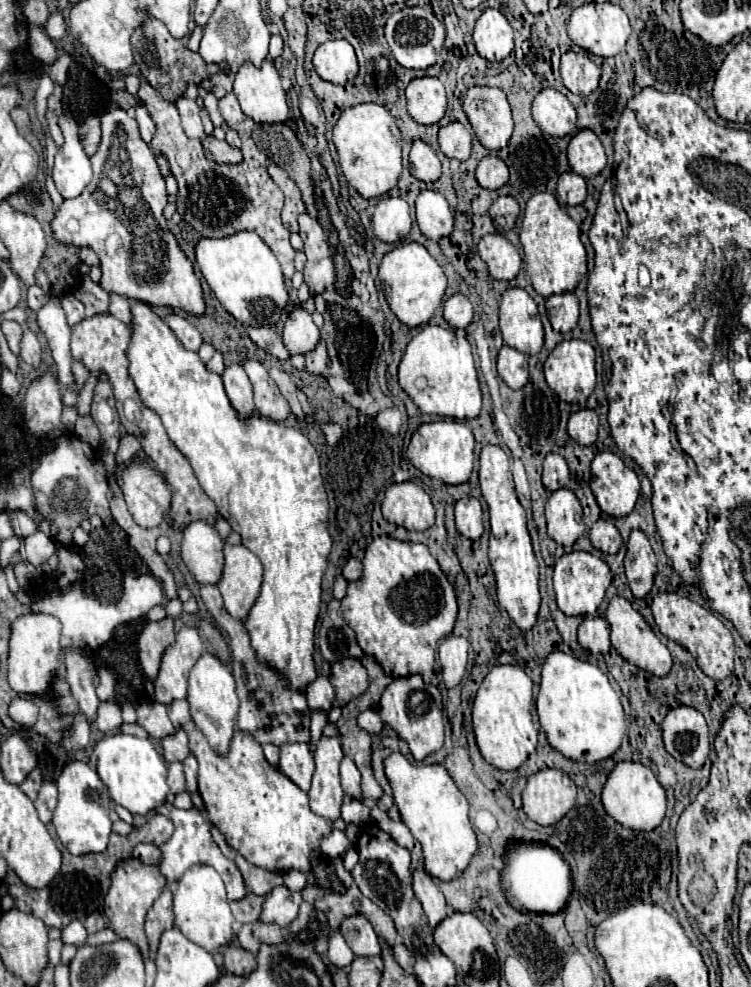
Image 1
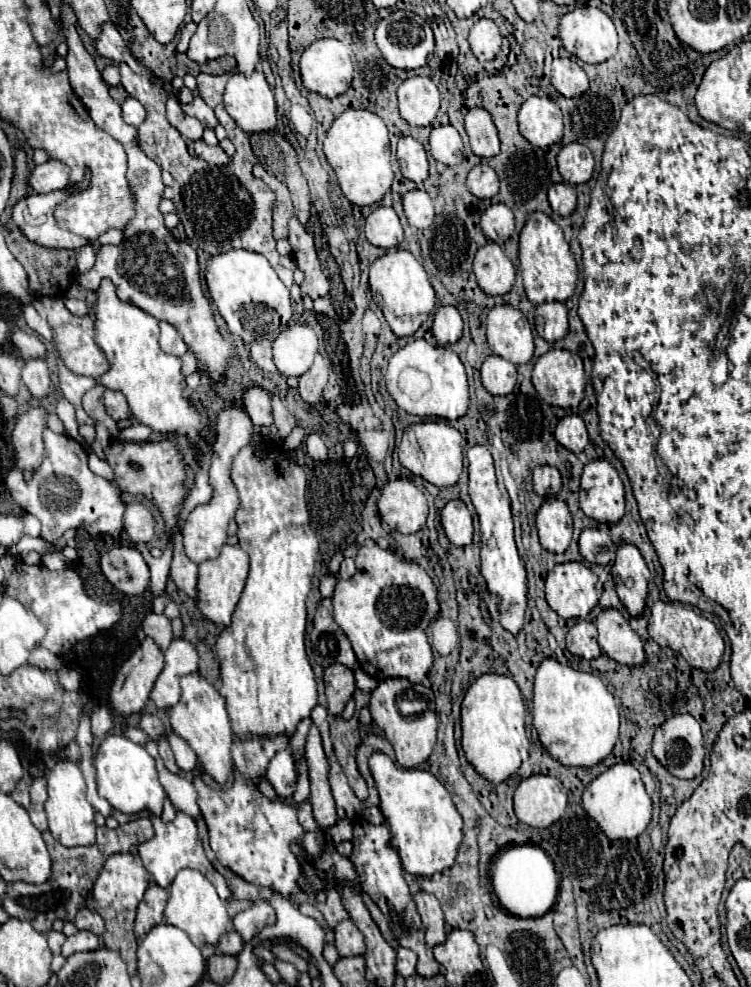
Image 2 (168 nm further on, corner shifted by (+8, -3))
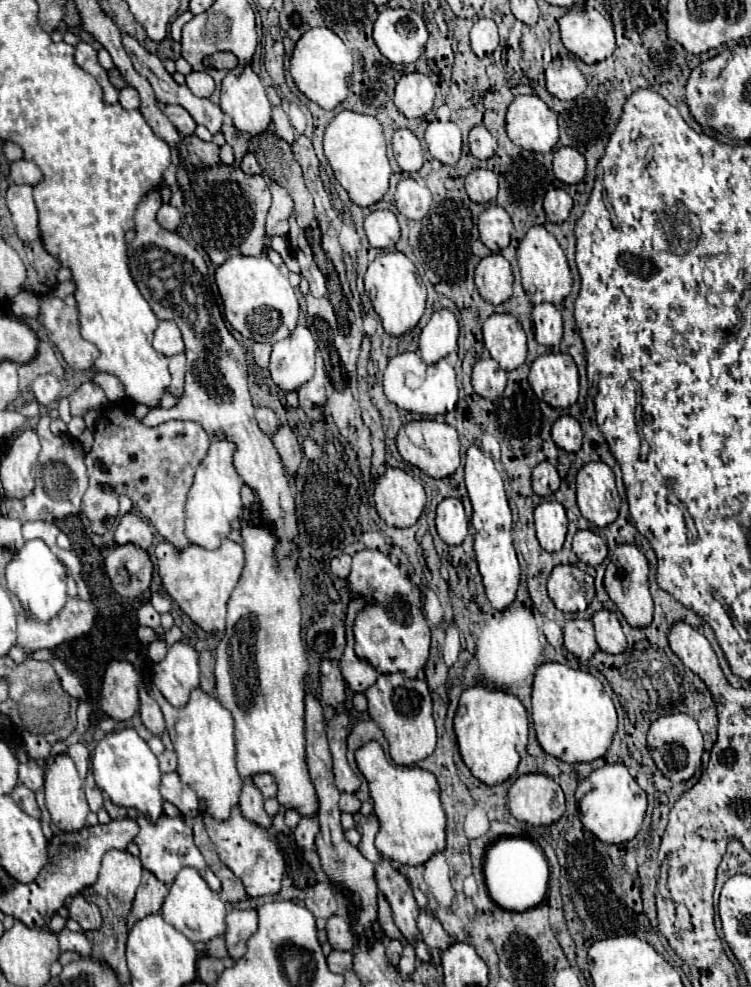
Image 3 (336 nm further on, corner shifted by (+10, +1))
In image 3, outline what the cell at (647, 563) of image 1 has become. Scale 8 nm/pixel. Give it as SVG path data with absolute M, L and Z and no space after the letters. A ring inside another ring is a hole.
M636 545L616 547L612 559L606 565L604 587L608 591L608 597L616 603L618 611L628 621L628 625L634 625L634 627L650 625L652 615L654 615L654 601L652 601L652 595L648 589L648 561Z

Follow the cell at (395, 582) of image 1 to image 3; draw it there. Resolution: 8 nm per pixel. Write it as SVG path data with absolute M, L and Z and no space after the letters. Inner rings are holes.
M364 549L352 557L348 581L350 593L372 595L378 601L378 605L358 613L354 621L352 633L358 659L366 659L378 673L400 671L410 679L416 677L424 667L430 649L430 627L422 613L422 595L416 585L378 549Z

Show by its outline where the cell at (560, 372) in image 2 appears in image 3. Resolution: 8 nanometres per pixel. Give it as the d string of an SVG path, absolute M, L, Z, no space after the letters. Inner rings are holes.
M566 353L540 355L530 367L528 383L538 399L556 409L566 409L578 399L578 369Z

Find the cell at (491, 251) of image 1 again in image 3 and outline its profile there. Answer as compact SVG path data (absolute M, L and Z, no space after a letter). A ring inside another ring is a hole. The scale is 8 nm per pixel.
M492 253L476 265L476 277L474 277L476 289L482 295L482 299L492 305L500 305L510 299L512 281L514 275L510 263L500 253Z

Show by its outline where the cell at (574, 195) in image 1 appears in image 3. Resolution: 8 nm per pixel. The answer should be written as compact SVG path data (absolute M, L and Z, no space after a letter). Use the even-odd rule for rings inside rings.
M550 189L544 197L544 213L550 223L564 223L572 209L572 197L564 189Z

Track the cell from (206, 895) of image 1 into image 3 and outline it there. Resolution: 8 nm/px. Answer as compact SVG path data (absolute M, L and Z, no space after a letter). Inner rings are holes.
M190 867L182 869L176 875L176 881L172 883L172 887L170 887L168 895L166 895L160 913L162 913L166 923L170 923L180 933L184 933L192 943L196 943L196 941L206 943L206 941L210 941L214 937L224 935L224 931L226 931L226 923L224 923L226 905L220 901L218 893L212 891L206 885L206 881L202 881L198 871L190 869Z

